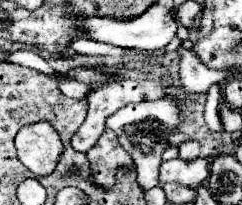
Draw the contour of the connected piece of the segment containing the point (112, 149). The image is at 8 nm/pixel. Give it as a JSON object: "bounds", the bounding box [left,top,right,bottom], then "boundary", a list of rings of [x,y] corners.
{"bounds":[88,128,132,188],"boundary":[[[106,128],[100,136],[100,140],[88,150],[88,160],[92,164],[92,178],[94,182],[104,188],[110,188],[114,184],[114,174],[118,168],[132,168],[132,158],[122,152],[116,134],[109,128]]]}

